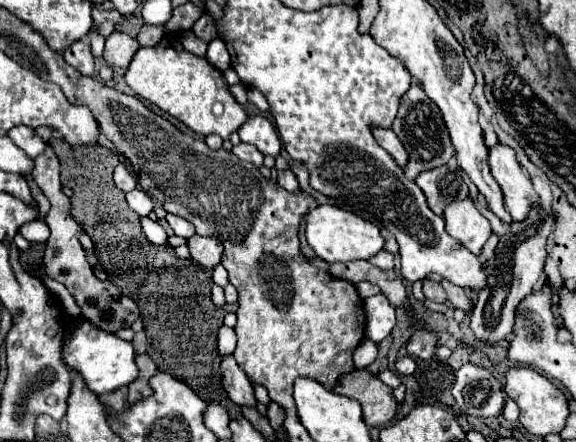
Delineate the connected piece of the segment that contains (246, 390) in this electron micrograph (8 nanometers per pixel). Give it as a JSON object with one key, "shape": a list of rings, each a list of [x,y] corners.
{"shape":[[[223,357],[221,363],[221,373],[223,373],[223,385],[229,393],[229,397],[237,403],[237,405],[245,405],[245,407],[257,407],[257,399],[255,399],[255,391],[253,391],[253,383],[249,381],[249,377],[239,369],[239,365],[235,363],[233,357]]]}

